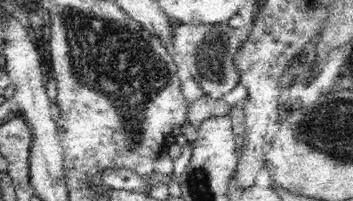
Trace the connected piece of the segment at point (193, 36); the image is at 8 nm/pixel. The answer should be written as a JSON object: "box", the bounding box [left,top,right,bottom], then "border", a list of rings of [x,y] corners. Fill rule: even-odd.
{"box":[171,22,245,100],"border":[[[228,22],[193,25],[173,24],[171,46],[189,69],[193,80],[199,82],[203,93],[211,99],[220,100],[235,90],[242,78],[236,67],[236,54],[243,47],[245,33],[233,28]]]}

